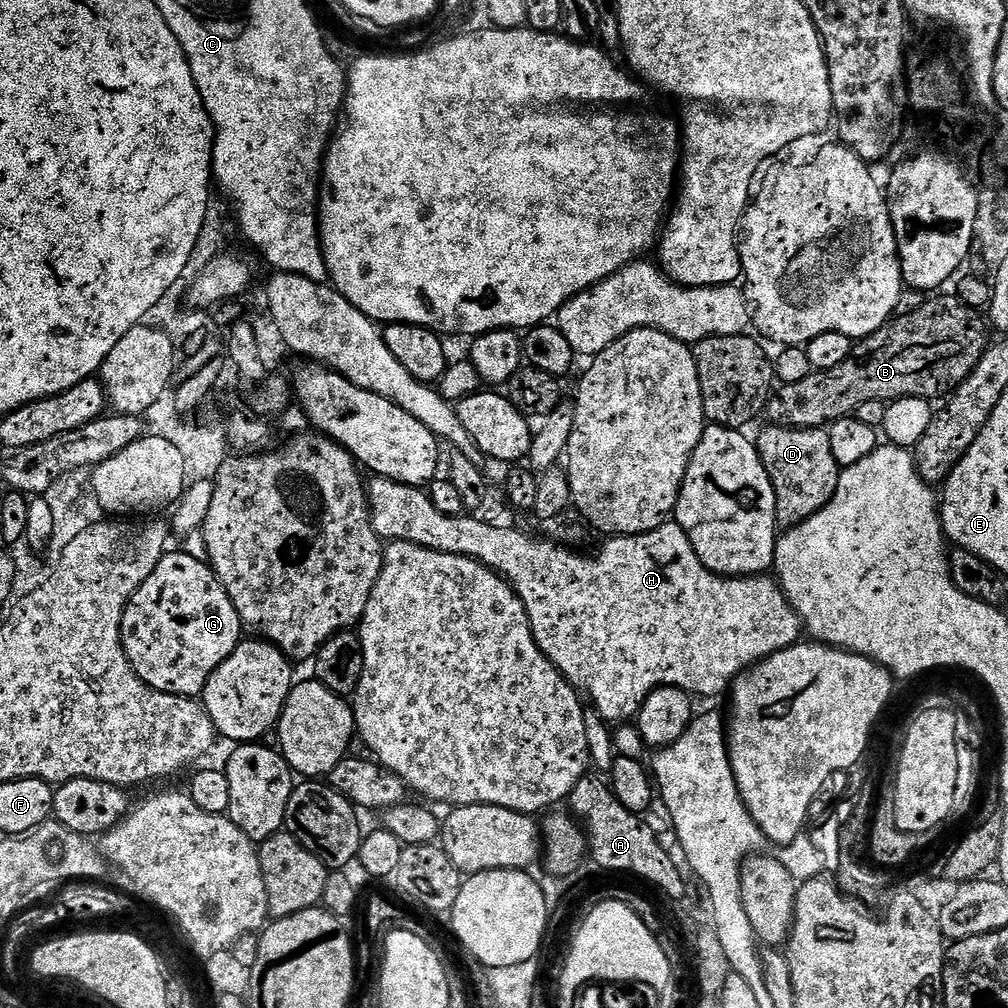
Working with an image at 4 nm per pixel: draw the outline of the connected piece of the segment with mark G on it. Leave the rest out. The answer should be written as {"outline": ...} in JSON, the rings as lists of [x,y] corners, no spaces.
{"outline":[[[165,551],[154,574],[142,582],[141,588],[124,607],[121,644],[130,666],[144,684],[166,694],[196,698],[203,693],[206,682],[210,682],[210,674],[234,654],[242,639],[242,625],[238,610],[234,602],[230,602],[230,594],[226,594],[212,565],[188,552],[172,551]]]}

